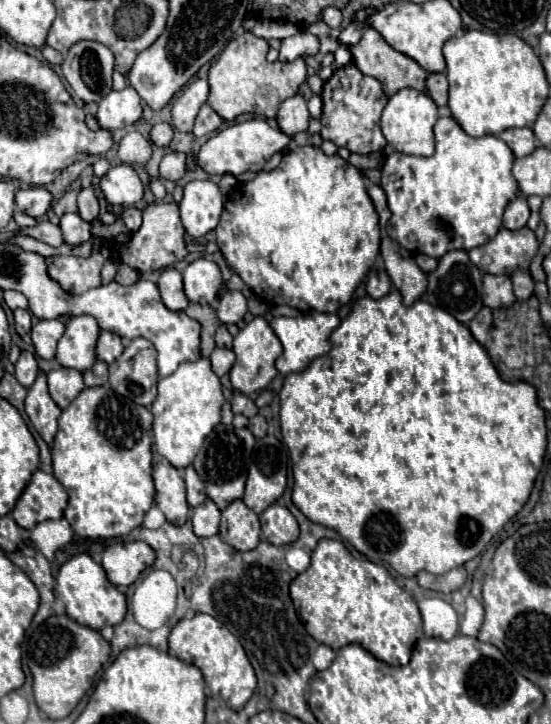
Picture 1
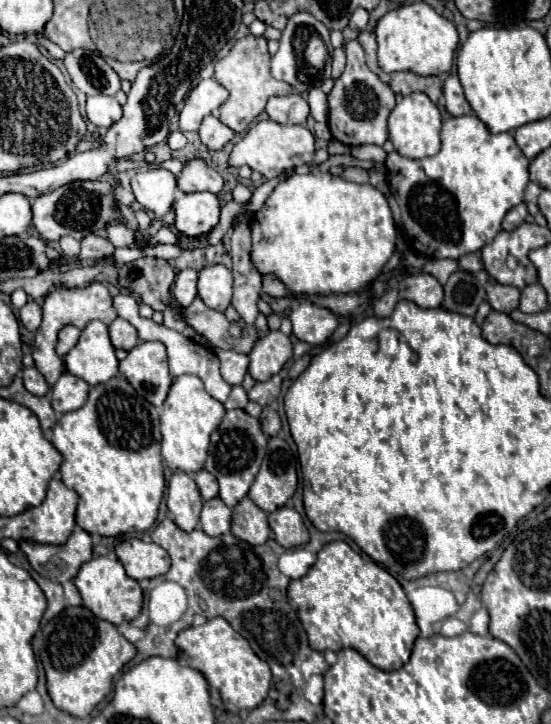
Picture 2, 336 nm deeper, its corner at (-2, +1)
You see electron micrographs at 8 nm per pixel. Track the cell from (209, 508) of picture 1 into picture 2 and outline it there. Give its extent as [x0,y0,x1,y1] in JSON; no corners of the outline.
[200,497,232,537]

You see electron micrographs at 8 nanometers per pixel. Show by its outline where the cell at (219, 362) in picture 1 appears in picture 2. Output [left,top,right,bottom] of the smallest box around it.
[216,349,248,385]

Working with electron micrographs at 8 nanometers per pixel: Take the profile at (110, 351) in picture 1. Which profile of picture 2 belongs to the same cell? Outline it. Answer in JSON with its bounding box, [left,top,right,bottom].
[108,317,138,351]

